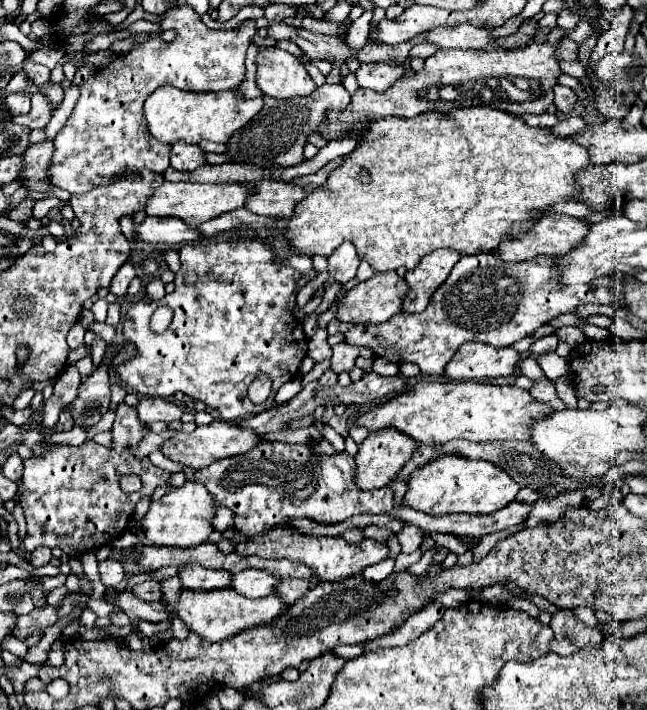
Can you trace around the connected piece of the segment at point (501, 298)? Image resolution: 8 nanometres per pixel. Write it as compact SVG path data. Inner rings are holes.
M481 252L463 256L453 266L449 278L437 288L423 312L399 312L383 324L355 324L345 334L345 342L371 348L375 356L383 356L395 364L413 362L423 374L439 376L461 344L483 342L495 348L509 346L579 304L613 304L615 288L617 284L611 276L581 286L561 286L553 256L509 264L491 252Z

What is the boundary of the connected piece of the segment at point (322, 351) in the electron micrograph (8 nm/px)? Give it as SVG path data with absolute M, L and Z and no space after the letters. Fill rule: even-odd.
M319 328L309 340L309 356L315 360L315 362L321 362L325 358L331 358L331 346L327 342L327 330L325 328Z

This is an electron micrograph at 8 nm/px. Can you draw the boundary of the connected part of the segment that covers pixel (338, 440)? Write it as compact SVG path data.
M328 423L323 425L323 438L333 445L337 453L345 451L344 439Z

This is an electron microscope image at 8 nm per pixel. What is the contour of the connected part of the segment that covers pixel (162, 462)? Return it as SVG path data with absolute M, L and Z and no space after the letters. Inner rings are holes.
M160 450L152 452L149 455L149 459L155 466L158 466L171 474L181 472L184 468L182 464L173 462L165 458L165 456L163 456Z

